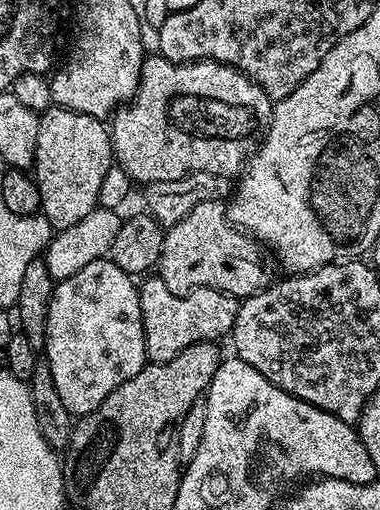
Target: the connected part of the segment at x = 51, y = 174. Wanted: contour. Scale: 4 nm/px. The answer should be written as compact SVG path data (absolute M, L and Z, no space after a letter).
M56 105L39 115L33 178L39 190L41 214L50 221L55 231L64 231L69 229L69 225L77 225L77 221L89 217L89 213L93 213L100 206L101 183L112 164L111 132L104 120Z

